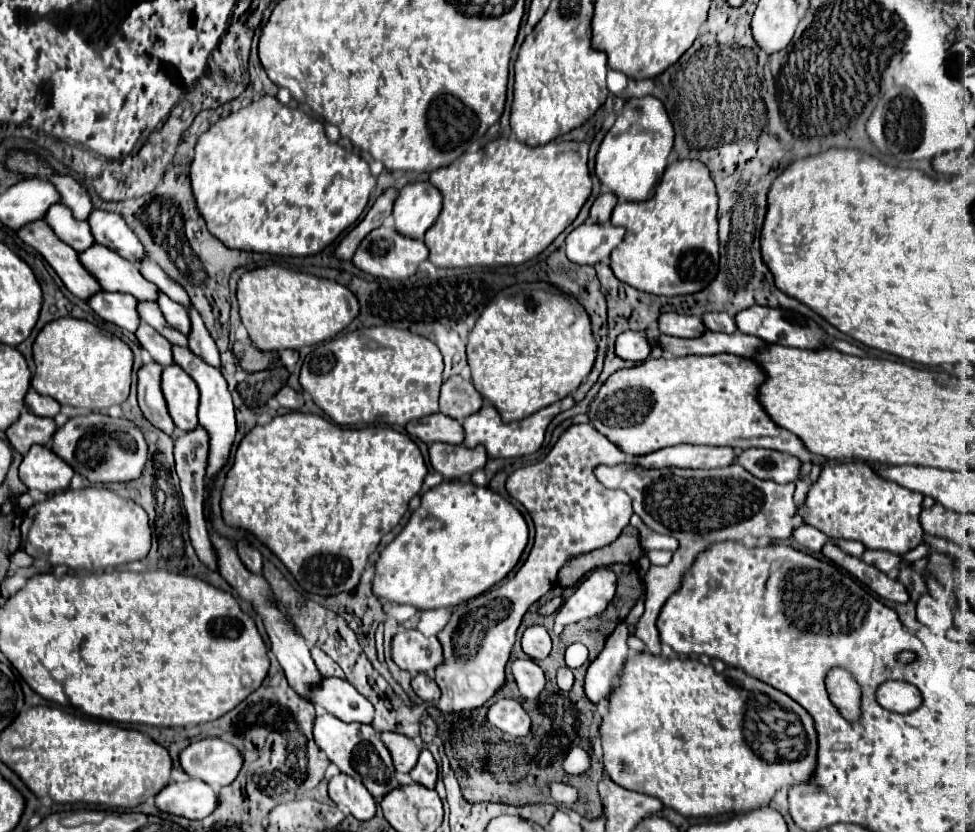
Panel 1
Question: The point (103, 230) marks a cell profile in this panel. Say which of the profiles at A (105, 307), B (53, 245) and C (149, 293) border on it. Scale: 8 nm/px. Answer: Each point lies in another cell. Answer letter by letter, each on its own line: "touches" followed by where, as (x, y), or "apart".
A: apart
B: apart
C: touches (117, 253)

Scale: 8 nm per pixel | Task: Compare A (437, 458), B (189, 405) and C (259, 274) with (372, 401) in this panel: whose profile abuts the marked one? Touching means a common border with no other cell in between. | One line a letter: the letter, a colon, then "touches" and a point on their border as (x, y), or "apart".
A: apart
B: apart
C: touches (323, 341)

